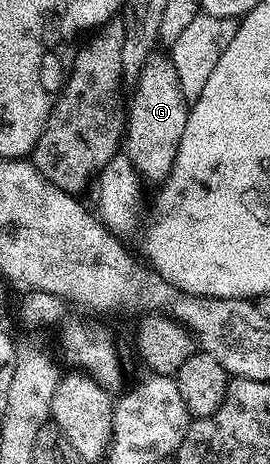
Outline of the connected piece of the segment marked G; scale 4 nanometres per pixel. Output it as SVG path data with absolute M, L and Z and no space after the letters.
M159 51L149 56L134 83L132 101L126 105L126 136L122 142L123 152L141 176L162 179L172 169L182 131L186 131L186 119L190 103L182 95L178 71L174 71L171 56L164 57Z

